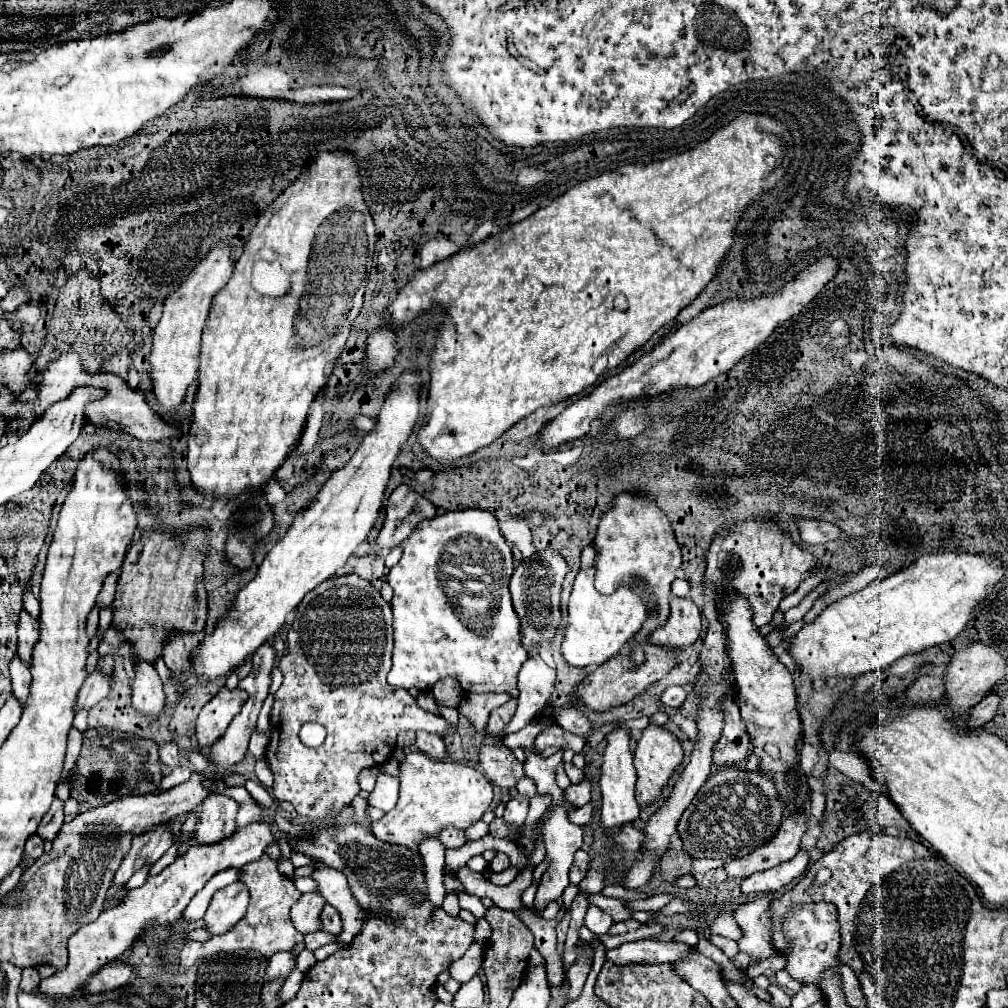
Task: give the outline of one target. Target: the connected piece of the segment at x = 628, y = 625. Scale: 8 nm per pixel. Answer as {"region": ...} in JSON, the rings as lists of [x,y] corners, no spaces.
{"region":[[[594,566],[580,570],[568,602],[568,626],[562,644],[562,656],[568,664],[588,668],[590,664],[604,664],[608,658],[616,656],[642,628],[648,618],[648,608],[630,588],[618,588],[618,592],[604,596],[594,588]]]}

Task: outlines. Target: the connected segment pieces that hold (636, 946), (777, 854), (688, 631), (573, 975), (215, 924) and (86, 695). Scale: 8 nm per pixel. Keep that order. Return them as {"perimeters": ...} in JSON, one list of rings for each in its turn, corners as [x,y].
{"perimeters":[[[[638,940],[638,942],[626,942],[614,950],[606,952],[606,960],[628,966],[634,962],[650,962],[650,964],[662,964],[672,962],[678,958],[684,958],[688,954],[686,944],[674,944],[674,942],[660,942],[660,940]]],[[[796,812],[788,818],[784,818],[778,834],[772,838],[772,842],[764,844],[756,852],[752,852],[748,858],[738,858],[726,864],[726,874],[732,878],[746,878],[756,872],[764,872],[772,866],[778,866],[784,860],[790,860],[800,850],[800,840],[808,830],[808,824],[788,824],[788,822],[808,822],[808,814]]],[[[672,596],[670,600],[670,618],[650,632],[648,642],[658,646],[670,646],[684,650],[686,646],[694,644],[702,630],[702,614],[698,606],[690,598]]],[[[582,954],[582,956],[578,958],[578,964],[570,966],[568,972],[566,972],[566,976],[568,976],[568,986],[570,986],[566,1004],[570,1004],[572,1000],[576,1000],[576,998],[580,996],[582,988],[584,988],[584,982],[586,982],[588,972],[590,972],[590,964],[586,964],[586,962],[590,962],[590,958],[588,958],[588,954]]],[[[232,882],[224,888],[220,888],[204,914],[204,920],[208,922],[208,932],[214,936],[220,936],[228,932],[240,918],[246,914],[250,894],[242,882]]],[[[94,668],[94,672],[88,674],[86,682],[82,684],[82,688],[78,692],[76,710],[78,708],[90,708],[96,702],[100,702],[102,698],[106,698],[108,692],[112,690],[112,682],[114,682],[114,676],[112,674],[104,674],[102,670]]]]}

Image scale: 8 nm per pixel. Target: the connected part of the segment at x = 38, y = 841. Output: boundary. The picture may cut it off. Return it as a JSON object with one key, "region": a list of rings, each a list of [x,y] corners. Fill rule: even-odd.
{"region":[[[34,834],[34,836],[30,836],[30,838],[26,840],[24,854],[26,854],[26,856],[30,856],[32,860],[36,860],[38,856],[42,856],[42,852],[44,852],[44,842],[42,842],[42,838],[38,838],[36,834]]]}

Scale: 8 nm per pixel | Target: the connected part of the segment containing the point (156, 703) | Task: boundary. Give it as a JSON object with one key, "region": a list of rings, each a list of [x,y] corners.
{"region":[[[142,662],[142,666],[136,666],[134,672],[132,706],[150,718],[156,718],[164,706],[162,680],[150,662]]]}

